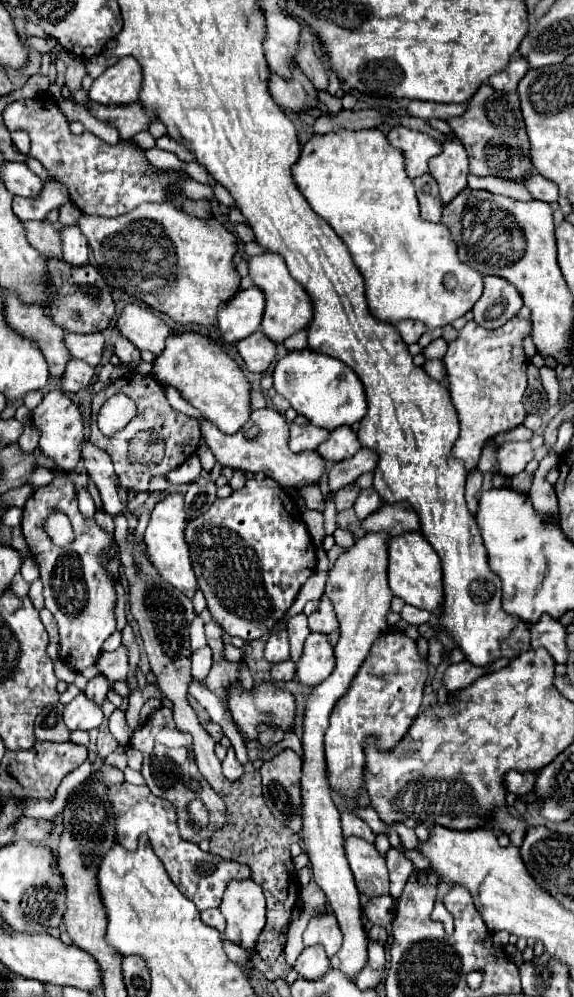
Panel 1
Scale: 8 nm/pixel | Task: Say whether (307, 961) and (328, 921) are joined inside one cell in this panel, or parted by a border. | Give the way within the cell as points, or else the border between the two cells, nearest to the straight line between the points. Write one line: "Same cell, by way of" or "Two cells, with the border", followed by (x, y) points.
Two cells, with the border (305, 947), (312, 947), (313, 945), (318, 944), (322, 945), (325, 948), (325, 953), (327, 954), (327, 957), (330, 958)

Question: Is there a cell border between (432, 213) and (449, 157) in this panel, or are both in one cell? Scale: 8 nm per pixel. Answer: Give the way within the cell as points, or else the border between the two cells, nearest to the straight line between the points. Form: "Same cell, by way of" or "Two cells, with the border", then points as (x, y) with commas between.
Two cells, with the border (428, 172), (435, 178), (435, 181), (437, 182), (439, 193), (442, 202), (444, 203), (444, 206)

